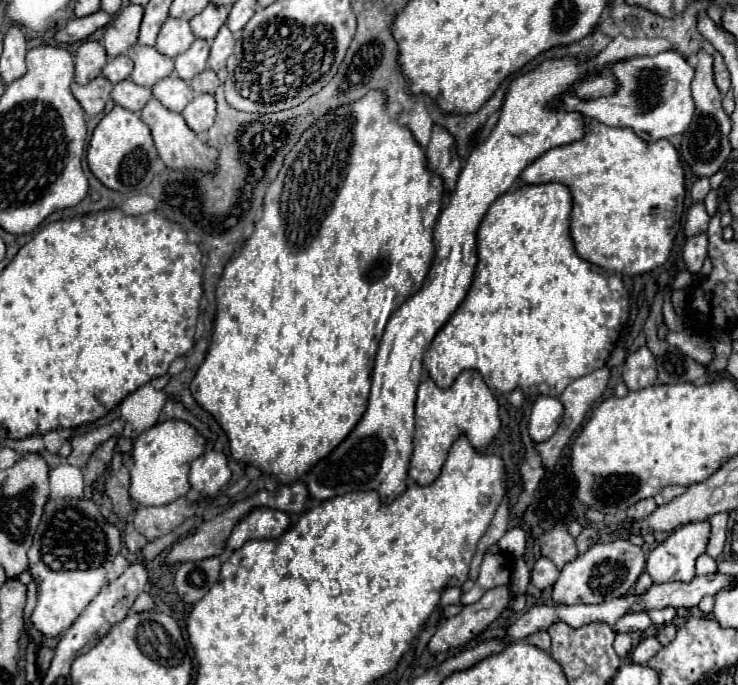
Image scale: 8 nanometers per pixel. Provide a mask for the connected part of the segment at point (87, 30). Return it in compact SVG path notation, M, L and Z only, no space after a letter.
M103 10L91 14L91 16L83 16L83 18L75 18L71 22L67 22L67 26L63 30L59 30L55 34L57 42L63 42L63 44L73 44L73 42L79 42L79 40L85 40L87 36L91 36L95 30L103 28L105 24L109 24L111 16Z

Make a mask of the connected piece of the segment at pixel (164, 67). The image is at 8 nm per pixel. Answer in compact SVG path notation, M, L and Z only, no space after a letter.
M133 44L129 48L129 56L135 62L135 68L131 72L131 80L139 86L151 88L175 70L173 58L163 56L157 48L151 48L151 46Z

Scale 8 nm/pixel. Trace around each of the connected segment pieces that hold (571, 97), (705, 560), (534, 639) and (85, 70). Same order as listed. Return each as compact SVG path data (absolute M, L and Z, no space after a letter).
M665 50L657 56L625 58L615 62L611 66L611 72L617 80L617 88L613 94L583 100L573 92L573 88L567 88L553 100L553 108L559 112L579 112L583 118L597 120L607 126L631 128L645 142L657 142L661 138L685 132L695 110L689 88L695 72L681 54Z
M707 554L699 556L699 560L697 560L697 574L699 576L707 576L707 574L715 574L715 572L717 572L715 560L711 556L707 556Z
M543 630L543 632L537 632L537 634L533 634L533 636L529 636L527 642L533 644L533 646L537 646L537 648L541 648L541 650L545 650L545 652L551 648L551 636L549 636L545 630Z
M85 40L75 54L75 82L87 84L101 74L107 64L105 48L95 40Z

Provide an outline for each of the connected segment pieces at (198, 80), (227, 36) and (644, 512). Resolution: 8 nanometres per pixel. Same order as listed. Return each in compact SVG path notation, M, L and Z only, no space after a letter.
M209 68L203 70L199 76L195 76L191 80L191 88L197 92L197 94L203 94L203 92L215 92L215 88L221 84L221 80L217 78L215 72L211 72Z
M223 26L211 44L209 68L215 72L223 70L227 58L233 54L233 48L235 48L235 34L227 26Z
M645 498L645 500L641 500L641 502L633 504L633 506L627 510L627 518L629 518L631 522L643 520L643 518L647 518L655 508L657 508L655 500L653 500L653 498Z

